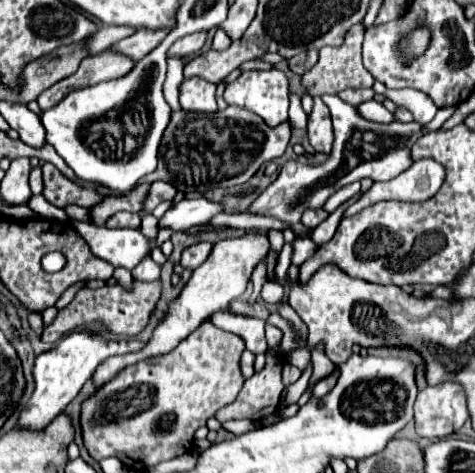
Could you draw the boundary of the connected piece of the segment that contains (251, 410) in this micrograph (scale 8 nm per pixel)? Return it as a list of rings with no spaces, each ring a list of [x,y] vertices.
[[[265,353],[267,363],[263,371],[255,373],[251,379],[245,381],[243,389],[239,391],[237,399],[219,409],[215,413],[219,423],[231,421],[231,419],[255,419],[261,421],[265,415],[273,413],[281,401],[281,393],[285,389],[281,381],[281,371],[287,359],[275,353]]]

